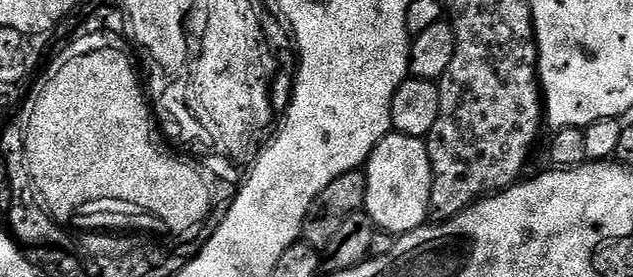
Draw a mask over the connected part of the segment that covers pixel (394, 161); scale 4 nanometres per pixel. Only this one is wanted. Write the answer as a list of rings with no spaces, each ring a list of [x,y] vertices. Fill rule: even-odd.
[[[394,132],[387,134],[367,157],[365,173],[365,212],[377,228],[398,236],[413,232],[428,221],[431,214],[433,168],[424,139]]]

